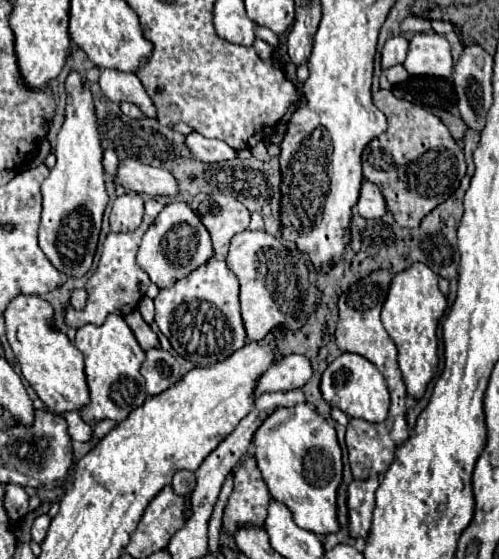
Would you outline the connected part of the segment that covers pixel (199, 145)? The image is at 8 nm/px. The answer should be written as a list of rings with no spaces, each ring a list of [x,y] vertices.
[[[199,133],[187,135],[187,147],[193,151],[195,159],[201,159],[205,163],[215,163],[215,161],[225,161],[225,159],[237,157],[237,149],[229,147],[225,141],[209,139]]]

